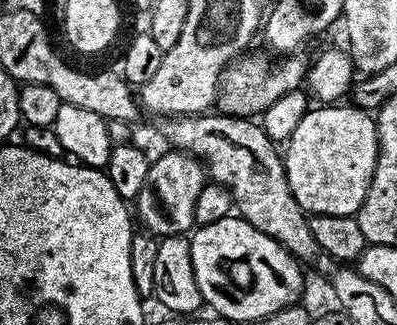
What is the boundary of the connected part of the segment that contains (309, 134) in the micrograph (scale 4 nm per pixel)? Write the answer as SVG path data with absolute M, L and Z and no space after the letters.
M321 104L309 108L283 146L287 184L306 215L356 215L367 196L377 163L374 115L354 104Z

